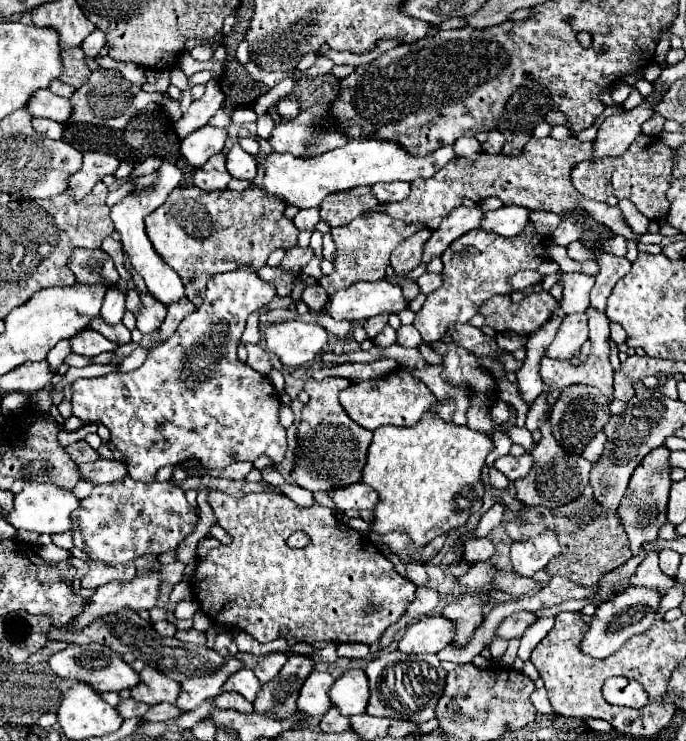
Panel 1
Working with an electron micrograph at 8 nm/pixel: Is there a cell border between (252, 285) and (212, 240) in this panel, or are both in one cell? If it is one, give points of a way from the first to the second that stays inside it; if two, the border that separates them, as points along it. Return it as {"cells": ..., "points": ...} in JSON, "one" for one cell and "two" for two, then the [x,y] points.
{"cells":"two","points":[[195,308],[199,308],[202,305],[208,280],[212,276],[231,272],[239,267],[257,269]]}

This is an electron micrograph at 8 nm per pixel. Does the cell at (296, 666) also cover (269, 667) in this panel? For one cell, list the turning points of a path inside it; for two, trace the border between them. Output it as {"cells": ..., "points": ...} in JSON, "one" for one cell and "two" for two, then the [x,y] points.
{"cells":"two","points":[[261,685],[270,683],[270,680],[273,680],[280,673],[280,670],[285,666],[286,660],[289,660],[289,657]]}

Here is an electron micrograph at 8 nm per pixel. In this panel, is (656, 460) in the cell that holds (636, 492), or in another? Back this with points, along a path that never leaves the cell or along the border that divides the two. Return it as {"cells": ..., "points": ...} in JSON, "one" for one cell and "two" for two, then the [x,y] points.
{"cells":"one","points":[[642,475]]}

